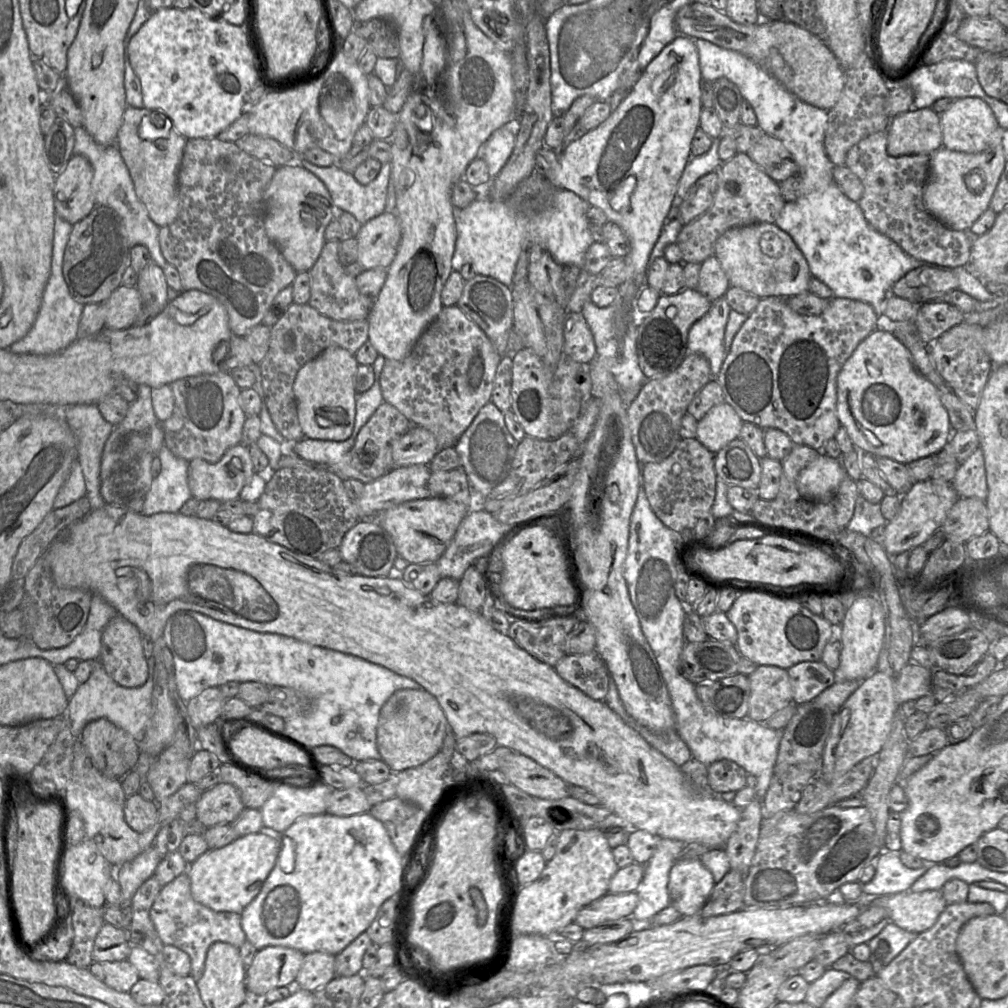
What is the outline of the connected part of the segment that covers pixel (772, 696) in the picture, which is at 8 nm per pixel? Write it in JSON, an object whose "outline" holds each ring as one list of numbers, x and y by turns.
{"outline":[[758,666,748,676,750,696,747,717,766,722,776,712,793,703,788,671,777,666]]}

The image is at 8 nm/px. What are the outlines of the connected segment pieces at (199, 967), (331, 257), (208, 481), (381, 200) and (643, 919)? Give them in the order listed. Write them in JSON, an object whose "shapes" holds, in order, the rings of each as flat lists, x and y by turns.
{"shapes":[[[187,871,163,886,155,899,150,917,164,945,175,946,186,952,191,960,190,975,197,981,203,974,208,948,215,942,225,942,240,948,246,941,241,926,241,914,217,912,196,902,191,894]],[[326,241,317,261,309,270,311,296,308,304,320,314,337,321,368,320,375,299,362,294,357,288,355,277,346,273,338,257,339,242]],[[242,442,229,448,216,463,209,463,201,458,189,461,188,486,192,497,199,501,215,499,221,503,239,498,243,487,254,475,249,446]],[[296,157,295,162,314,174,324,183,337,211,351,213,362,225,385,212,387,187,391,174,390,163,383,163,377,177,369,184,361,185,351,173,341,169,338,164,333,164,329,167,320,167,310,163,303,157]],[[659,838,656,848,644,865,644,875,636,892,638,904,632,918,636,924,649,924,649,920,659,911,670,906,667,891,669,872,686,841]]]}

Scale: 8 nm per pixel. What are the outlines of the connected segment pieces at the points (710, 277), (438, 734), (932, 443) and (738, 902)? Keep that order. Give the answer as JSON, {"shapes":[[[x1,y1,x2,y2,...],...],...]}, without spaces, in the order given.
{"shapes":[[[716,256,701,263,697,290,712,303,725,296,730,287,729,279]],[[400,689,383,704,378,718,377,748,392,772,422,765,440,750,448,722,437,699,421,689]],[[887,326,872,331,842,366,837,376,837,417,855,447,905,465,937,455,948,442,950,420,936,387,916,369,908,349]],[[734,869,715,883,711,894,700,910,704,917,718,916,743,908,744,874]]]}

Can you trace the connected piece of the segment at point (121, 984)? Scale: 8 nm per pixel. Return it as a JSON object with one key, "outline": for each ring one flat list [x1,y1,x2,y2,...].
{"outline":[[127,960,93,962,90,972,107,986,129,992,140,979,137,969]]}

